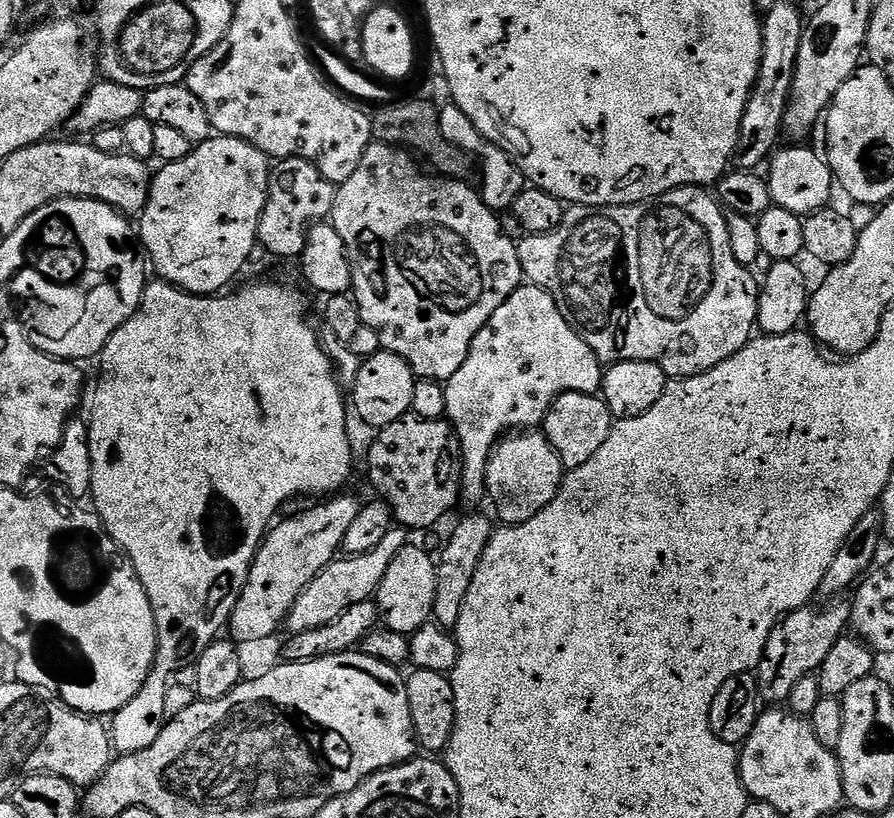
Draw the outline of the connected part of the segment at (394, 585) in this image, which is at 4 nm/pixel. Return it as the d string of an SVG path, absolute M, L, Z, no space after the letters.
M403 548L390 562L386 578L382 578L380 589L376 591L376 607L380 609L383 627L398 630L403 636L411 637L422 625L433 619L434 592L436 590L436 560L428 557L420 548Z

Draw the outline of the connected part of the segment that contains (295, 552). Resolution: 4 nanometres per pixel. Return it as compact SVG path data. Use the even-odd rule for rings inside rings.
M329 495L323 502L316 502L313 508L308 508L305 512L290 517L289 520L282 521L283 519L281 519L264 537L264 543L260 545L256 557L252 560L250 574L246 578L246 586L232 611L230 632L233 632L231 635L241 645L268 640L279 628L283 629L290 610L294 606L294 602L298 602L302 590L306 590L306 586L310 586L310 582L314 582L314 578L320 575L320 571L327 564L331 564L333 560L337 559L338 553L344 546L346 530L350 530L350 525L354 523L354 518L358 518L362 507L362 500L359 500L358 497L344 495Z

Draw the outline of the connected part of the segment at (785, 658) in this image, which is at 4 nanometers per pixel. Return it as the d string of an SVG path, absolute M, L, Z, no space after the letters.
M824 602L821 608L805 606L789 612L774 626L754 675L760 687L760 699L765 705L780 706L790 698L790 690L801 678L819 673L826 654L834 650L834 642L845 635L852 619L852 605L848 602Z

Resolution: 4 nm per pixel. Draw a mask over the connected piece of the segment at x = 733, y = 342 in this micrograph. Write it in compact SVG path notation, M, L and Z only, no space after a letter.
M700 186L675 188L657 196L654 202L619 204L613 208L569 207L557 228L537 236L525 235L523 237L525 240L521 239L517 243L518 262L524 271L524 280L536 285L537 288L545 288L551 294L554 302L562 310L562 314L584 339L586 346L590 346L590 350L594 350L594 354L605 365L615 364L618 360L654 362L662 366L662 370L670 378L700 376L706 370L714 370L714 366L726 362L731 356L741 352L748 345L748 341L753 339L758 328L756 315L760 305L761 285L751 271L740 264L738 258L734 258L734 250L730 250L730 234L726 230L725 209L718 203L717 197L713 193L712 197L708 192L711 191Z

